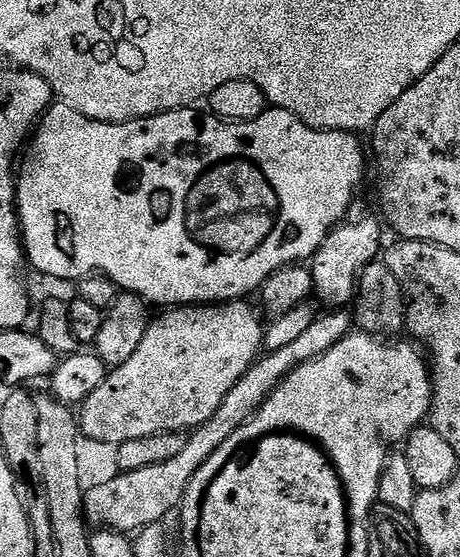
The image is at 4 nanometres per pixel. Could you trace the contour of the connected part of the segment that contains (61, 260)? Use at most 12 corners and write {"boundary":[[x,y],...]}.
{"boundary":[[96,121],[19,165],[30,266],[165,307],[316,257],[362,138]]}

